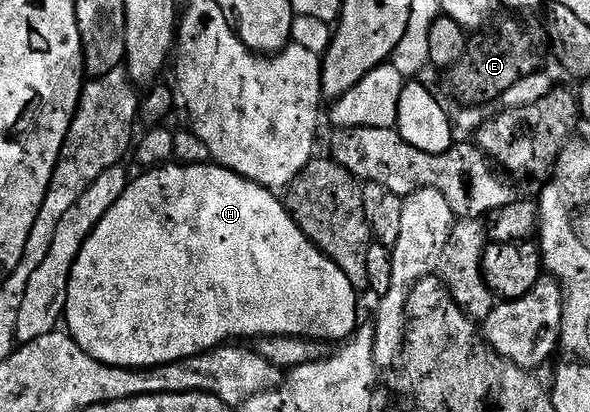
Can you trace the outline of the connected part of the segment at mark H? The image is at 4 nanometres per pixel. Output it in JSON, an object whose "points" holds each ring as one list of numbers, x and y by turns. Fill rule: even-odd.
{"points":[[166,163,143,173,146,173,143,177,135,176,131,180,124,195,120,195,108,215,100,219,72,267,64,325,75,343,88,355,106,365,125,369,151,369,157,365,167,365,173,361,183,361,208,353,227,344,231,339,242,339,238,337,308,337,327,343,342,343,354,336,360,324,359,294,352,287,348,275,344,275,344,271,340,271,336,262,330,260,325,253,315,249,314,244,302,233,302,228,294,222,289,208,283,202,281,205,267,186,235,173,233,169,224,169,217,163]]}

